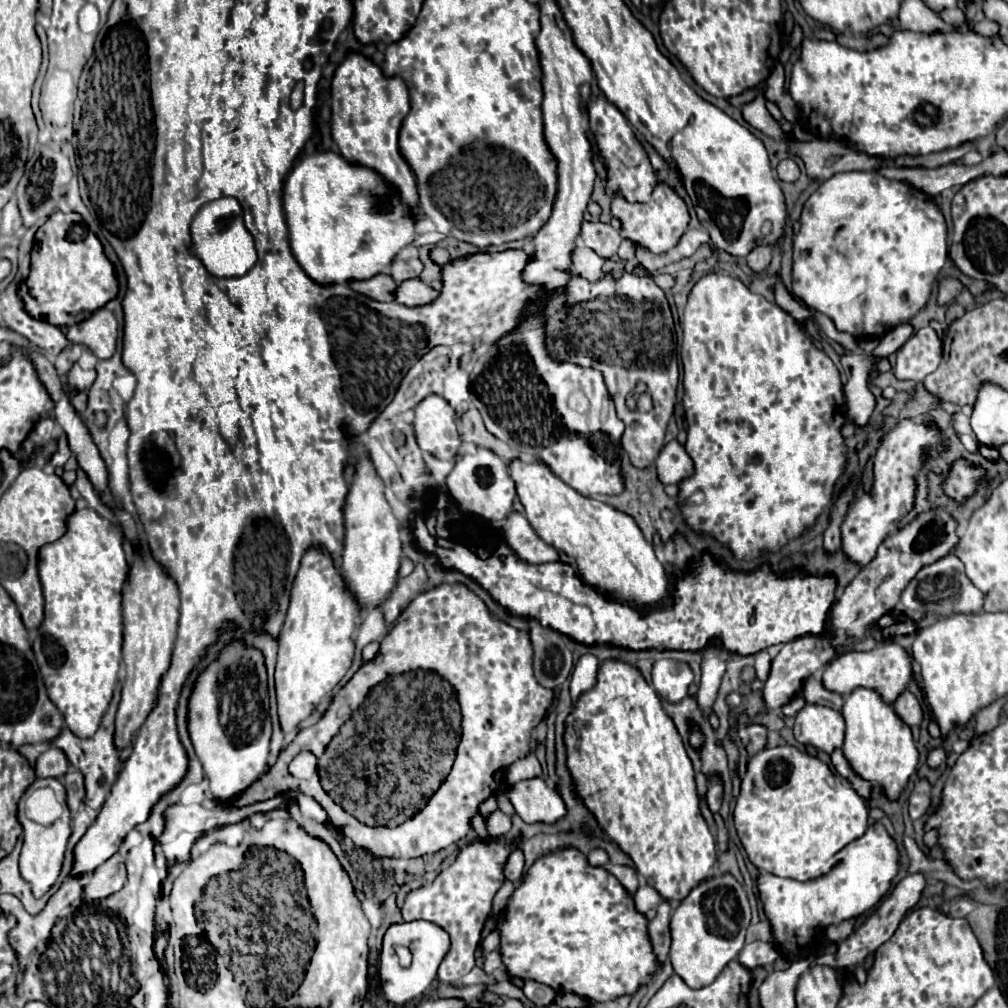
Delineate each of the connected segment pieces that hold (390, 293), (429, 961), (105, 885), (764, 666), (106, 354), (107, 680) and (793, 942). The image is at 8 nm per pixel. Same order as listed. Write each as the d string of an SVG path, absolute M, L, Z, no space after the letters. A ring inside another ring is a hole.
M378 274L376 278L368 278L368 282L350 282L350 288L378 302L394 302L398 284L388 274Z
M416 920L416 922L402 922L402 924L390 926L388 932L384 934L384 946L382 946L382 954L380 954L380 984L386 994L386 1000L390 1000L392 1004L404 1006L408 1000L420 996L436 978L438 966L446 958L448 950L450 950L450 936L432 922ZM394 944L404 944L412 950L414 958L412 958L410 968L402 968L398 964L398 956L392 948Z
M114 854L110 860L106 860L102 866L94 870L92 878L84 886L84 898L88 902L108 898L110 894L122 890L124 884L126 884L124 858L120 854Z
M762 650L762 652L758 652L754 656L754 668L756 668L756 677L758 680L764 682L768 678L770 664L772 664L772 658L770 658L770 654L766 650Z
M96 310L88 320L78 322L66 330L66 336L74 344L88 346L98 358L112 358L118 338L118 322L110 310Z
M92 508L76 510L68 518L66 534L40 548L38 554L38 574L44 590L44 622L40 634L34 640L34 654L40 666L48 696L64 714L68 728L80 736L90 738L112 700L120 670L122 652L122 590L128 582L128 560L122 546L122 534L118 528L102 518Z
M878 822L866 830L864 838L858 838L852 846L846 846L838 858L840 866L836 866L836 870L808 882L780 878L768 872L758 876L760 900L772 924L774 940L790 960L814 956L822 928L860 916L874 908L888 892L892 878L898 874L898 846Z

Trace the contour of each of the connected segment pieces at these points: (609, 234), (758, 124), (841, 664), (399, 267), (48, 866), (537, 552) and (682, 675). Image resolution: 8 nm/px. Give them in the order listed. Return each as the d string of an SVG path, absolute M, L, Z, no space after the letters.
M584 222L580 238L588 248L592 248L602 258L612 258L622 242L620 234L610 224L602 222Z
M758 94L752 102L742 106L742 116L748 124L752 124L754 128L760 128L764 134L780 136L780 126L776 124L776 120L766 110L766 100L762 94Z
M882 642L870 652L848 652L824 668L822 682L828 690L848 696L854 688L872 688L880 692L884 702L892 704L912 682L912 654L898 642Z
M408 258L408 260L394 260L390 266L390 276L400 284L410 278L418 278L422 272L422 262L418 258Z
M22 804L18 810L18 820L24 828L24 844L22 844L22 852L20 852L20 874L32 886L32 894L36 898L42 898L60 876L66 844L68 844L68 838L72 836L72 816L70 816L68 808L64 806L64 814L54 824L40 826L26 818L24 804Z
M510 512L504 524L504 536L508 538L508 544L512 550L516 550L518 558L524 558L524 562L532 564L544 564L544 562L556 562L558 560L558 550L550 544L546 544L530 526L528 518Z
M656 660L652 666L652 686L670 702L680 702L688 694L694 672L686 662Z

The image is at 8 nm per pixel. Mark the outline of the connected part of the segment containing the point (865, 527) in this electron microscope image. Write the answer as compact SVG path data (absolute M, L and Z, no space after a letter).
M914 418L898 420L896 426L880 438L880 446L874 454L874 484L870 492L864 492L850 504L842 522L842 550L858 564L868 564L884 538L894 532L900 520L914 508L916 498L916 474L924 468L928 458L946 452L946 436L934 422L916 422Z

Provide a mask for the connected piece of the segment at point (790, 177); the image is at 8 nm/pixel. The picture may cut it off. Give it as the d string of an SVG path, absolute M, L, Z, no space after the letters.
M792 158L782 160L782 162L778 164L776 172L778 172L778 178L784 180L784 182L794 182L794 180L798 180L798 176L800 176L800 168L798 168L798 164L796 164Z

